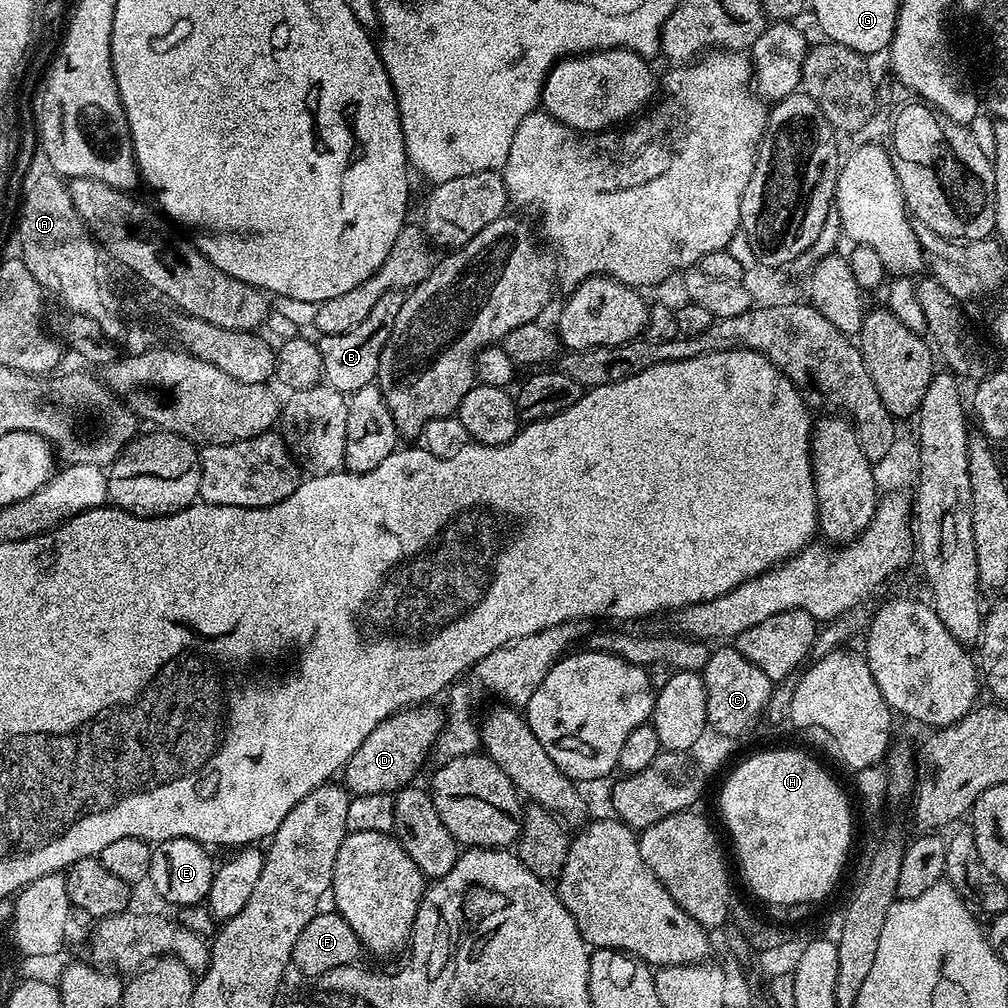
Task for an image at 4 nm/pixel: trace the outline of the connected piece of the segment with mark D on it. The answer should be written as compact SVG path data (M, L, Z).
M421 702L402 708L366 734L366 742L354 750L342 769L342 783L352 796L383 792L392 794L413 783L412 775L423 766L427 756L433 755L446 723L445 713L432 706L431 703Z

